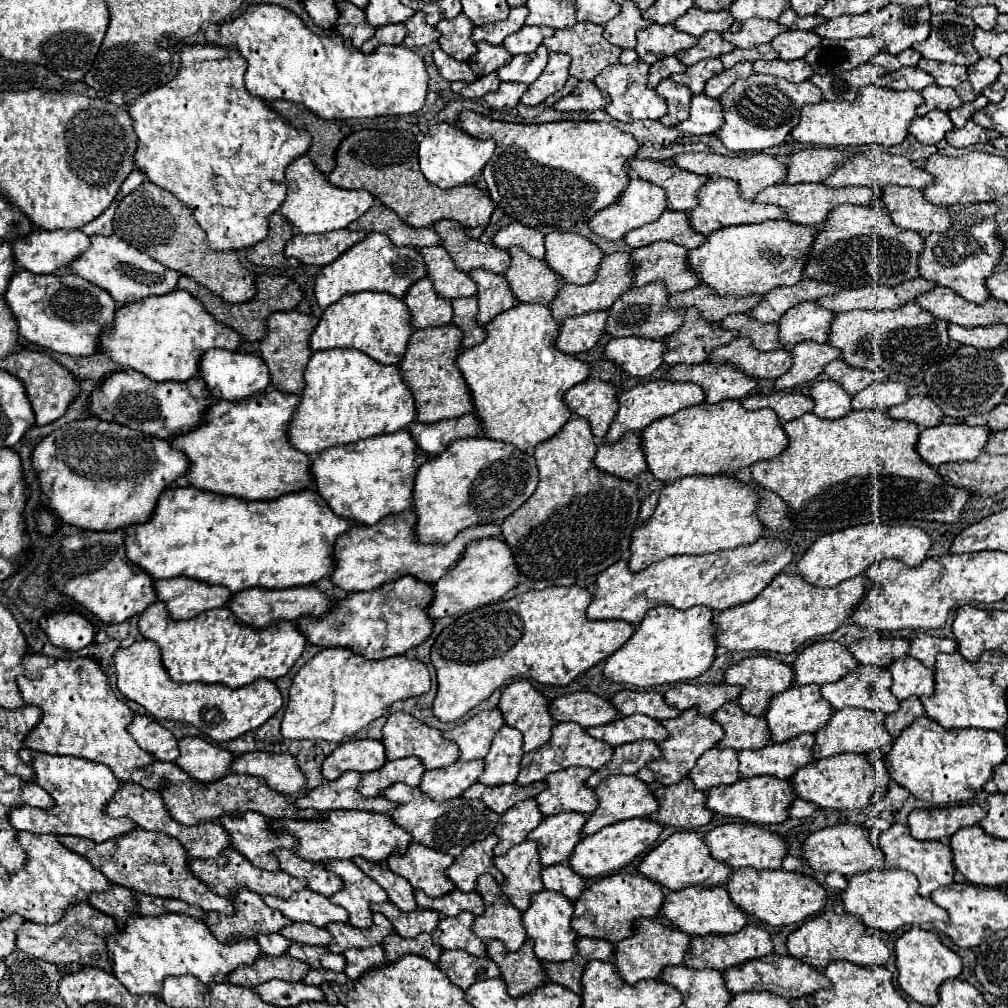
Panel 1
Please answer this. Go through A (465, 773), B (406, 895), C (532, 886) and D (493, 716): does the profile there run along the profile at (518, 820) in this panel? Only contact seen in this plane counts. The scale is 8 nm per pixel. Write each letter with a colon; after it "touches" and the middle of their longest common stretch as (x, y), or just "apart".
A: apart
B: apart
C: touches (510, 848)
D: apart

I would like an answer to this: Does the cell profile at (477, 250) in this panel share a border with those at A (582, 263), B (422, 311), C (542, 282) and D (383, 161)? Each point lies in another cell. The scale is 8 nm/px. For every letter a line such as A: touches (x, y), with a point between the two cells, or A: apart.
A: apart
B: apart
C: touches (509, 262)
D: touches (456, 222)

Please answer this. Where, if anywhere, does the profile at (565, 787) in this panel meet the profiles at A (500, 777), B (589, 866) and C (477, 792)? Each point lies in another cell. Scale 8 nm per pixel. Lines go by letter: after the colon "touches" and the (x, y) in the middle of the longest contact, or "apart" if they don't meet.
A: apart
B: apart
C: touches (543, 790)

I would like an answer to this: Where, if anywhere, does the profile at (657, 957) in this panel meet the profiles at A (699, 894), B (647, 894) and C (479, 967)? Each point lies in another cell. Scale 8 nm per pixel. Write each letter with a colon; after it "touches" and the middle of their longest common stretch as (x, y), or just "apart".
A: touches (679, 928)
B: touches (635, 928)
C: apart

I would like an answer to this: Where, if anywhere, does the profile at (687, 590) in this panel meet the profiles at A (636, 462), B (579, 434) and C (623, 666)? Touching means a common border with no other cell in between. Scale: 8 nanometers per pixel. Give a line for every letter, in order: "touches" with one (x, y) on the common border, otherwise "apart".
A: apart
B: touches (610, 565)
C: touches (686, 609)

